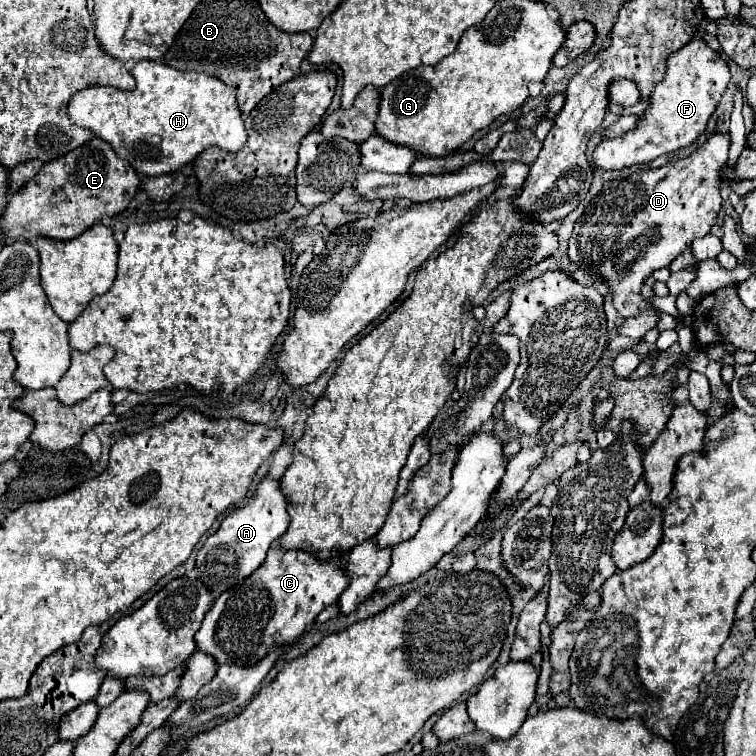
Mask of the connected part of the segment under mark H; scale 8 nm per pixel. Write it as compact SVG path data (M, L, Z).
M142 60L132 68L136 88L130 92L92 86L68 102L70 120L92 130L108 142L118 158L126 160L140 176L178 172L206 148L218 146L238 152L246 144L246 128L236 106L234 90L202 72L174 70L156 60Z

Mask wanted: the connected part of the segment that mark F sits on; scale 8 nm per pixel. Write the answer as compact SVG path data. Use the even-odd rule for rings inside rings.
M692 38L686 48L668 58L666 78L654 86L648 108L640 114L634 130L628 130L620 138L602 140L594 152L594 164L600 170L622 170L626 166L652 162L654 158L686 148L698 140L706 130L710 116L714 114L726 86L730 82L728 64L700 38Z

